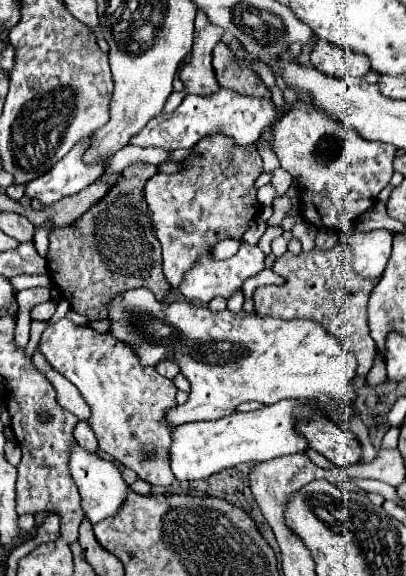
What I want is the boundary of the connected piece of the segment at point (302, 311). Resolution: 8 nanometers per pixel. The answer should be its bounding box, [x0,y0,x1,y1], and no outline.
[252,246,376,376]

